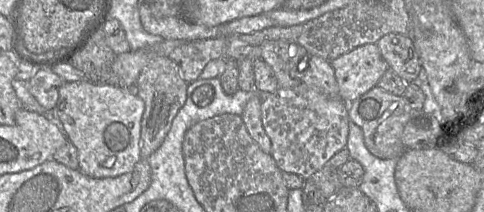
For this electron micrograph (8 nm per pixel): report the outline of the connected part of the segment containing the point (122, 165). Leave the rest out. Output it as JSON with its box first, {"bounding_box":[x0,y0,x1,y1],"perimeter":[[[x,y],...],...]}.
{"bounding_box":[52,80,144,178],"perimeter":[[[88,80],[64,82],[52,113],[62,124],[62,131],[78,152],[79,170],[93,178],[116,177],[131,171],[141,159],[140,134],[144,101],[132,88],[95,84]]]}

